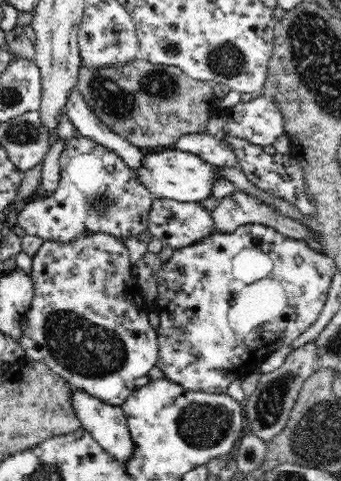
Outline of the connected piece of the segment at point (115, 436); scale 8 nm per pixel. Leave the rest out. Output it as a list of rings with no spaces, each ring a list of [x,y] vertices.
[[[75,388],[70,401],[82,428],[109,454],[127,464],[132,459],[134,444],[121,406],[113,406]]]

